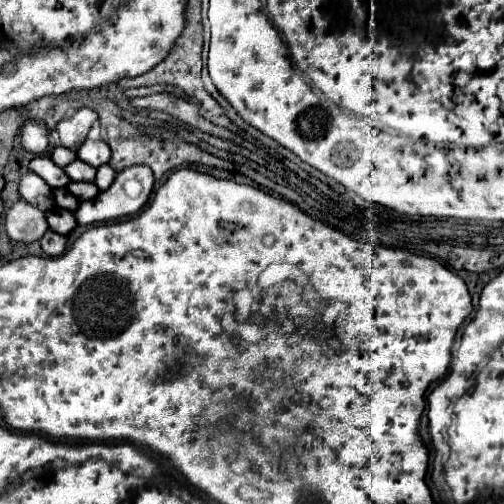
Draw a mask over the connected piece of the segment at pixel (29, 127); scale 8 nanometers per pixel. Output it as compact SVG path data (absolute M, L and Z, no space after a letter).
M25 122L25 126L21 128L21 144L27 152L43 154L47 150L47 126L41 122Z

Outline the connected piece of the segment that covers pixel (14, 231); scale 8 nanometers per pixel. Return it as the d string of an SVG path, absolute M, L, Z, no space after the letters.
M27 202L13 204L7 210L5 220L7 220L5 222L7 234L15 242L25 242L25 244L35 242L49 230L45 214Z

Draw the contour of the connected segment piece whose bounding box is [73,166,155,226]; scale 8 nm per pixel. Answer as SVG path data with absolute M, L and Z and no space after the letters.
M133 166L133 168L125 168L121 172L117 172L113 184L109 190L103 190L97 194L97 198L89 200L89 202L79 202L77 210L73 212L77 218L77 224L81 226L89 226L89 224L97 224L97 222L111 222L117 218L125 218L131 214L137 214L145 202L149 200L151 192L153 192L153 172L149 170L149 166Z

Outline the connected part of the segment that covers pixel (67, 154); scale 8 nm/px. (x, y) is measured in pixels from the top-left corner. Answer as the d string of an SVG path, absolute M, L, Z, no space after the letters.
M57 146L55 150L53 150L53 154L51 154L51 160L57 164L57 166L67 166L69 162L73 162L77 158L77 154L73 152L73 150L69 150L69 148L63 148L63 146Z

